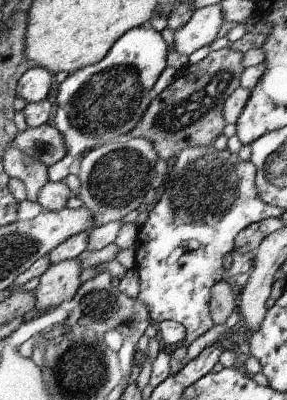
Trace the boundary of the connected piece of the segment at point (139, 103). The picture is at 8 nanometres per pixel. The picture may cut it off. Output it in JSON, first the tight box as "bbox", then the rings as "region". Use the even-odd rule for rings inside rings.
{"bbox":[47,26,168,181],"region":[[[139,26],[126,32],[100,62],[77,70],[76,73],[65,78],[58,88],[58,109],[54,116],[54,126],[62,133],[67,153],[62,160],[47,168],[50,181],[64,180],[69,174],[68,167],[72,166],[72,162],[90,152],[96,142],[108,143],[126,135],[130,129],[136,128],[144,116],[145,110],[149,108],[150,90],[155,88],[156,80],[160,78],[162,70],[166,68],[166,56],[168,56],[168,46],[162,40],[160,32],[156,32],[152,26]]]}

